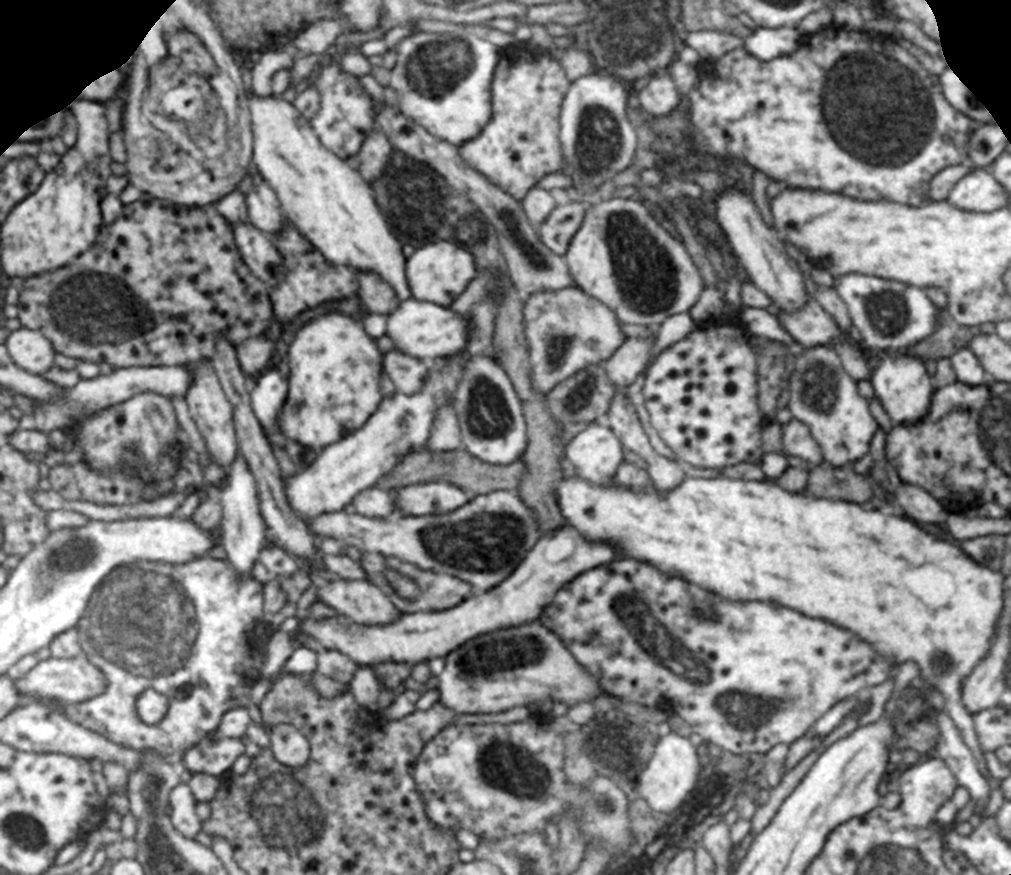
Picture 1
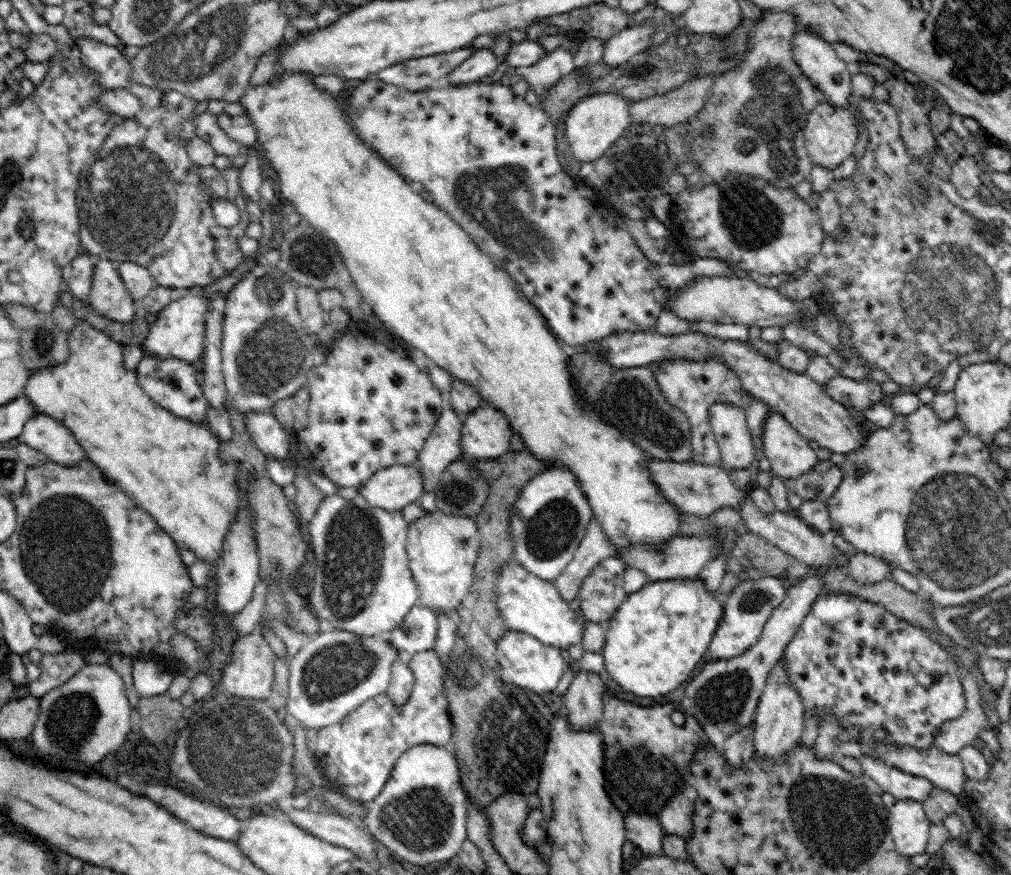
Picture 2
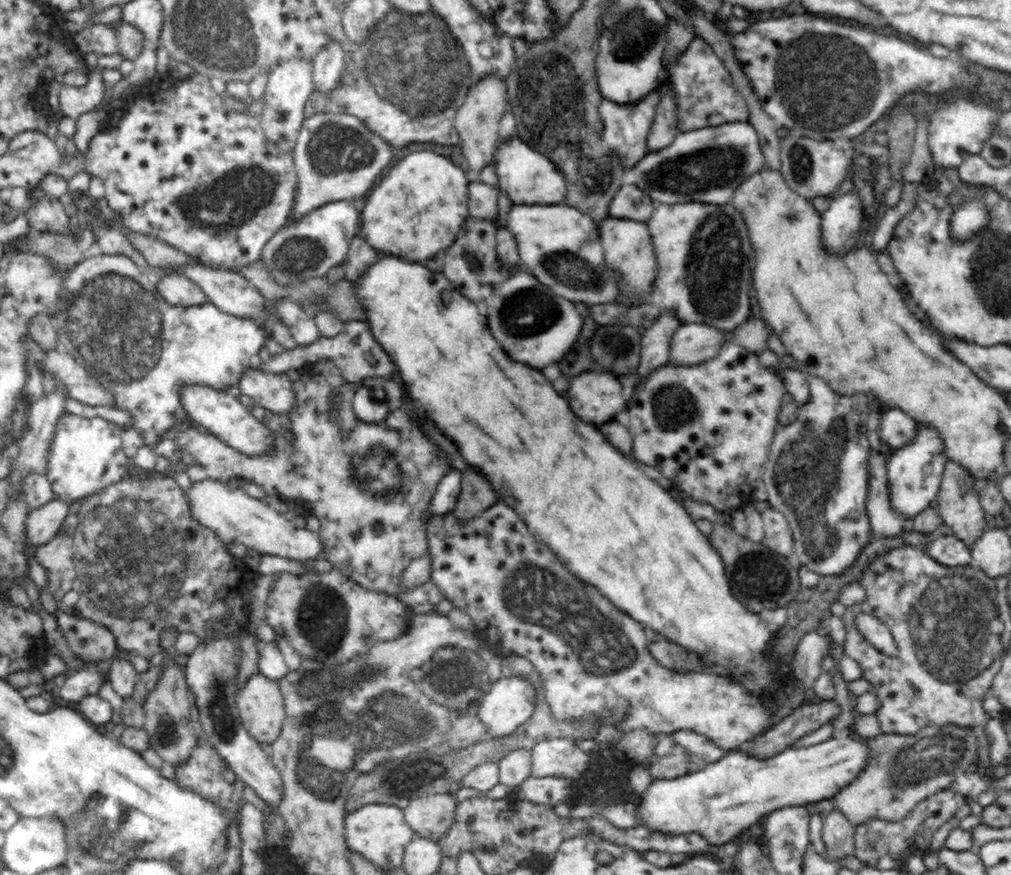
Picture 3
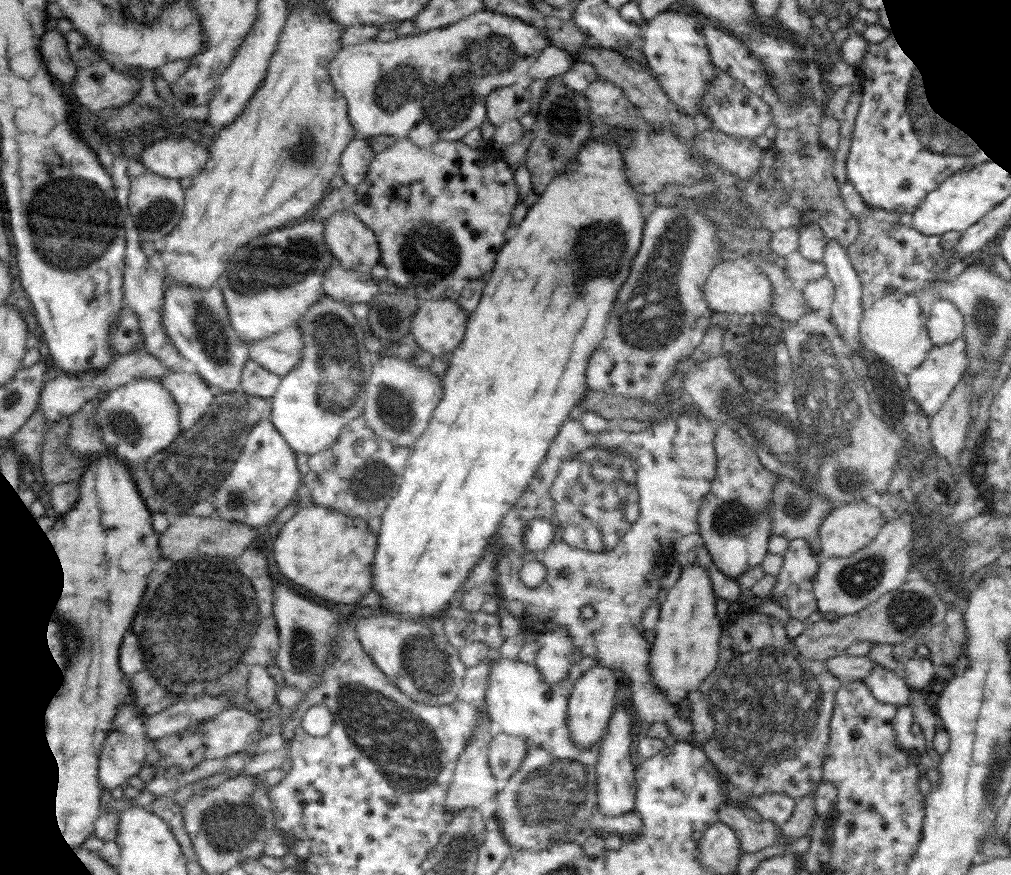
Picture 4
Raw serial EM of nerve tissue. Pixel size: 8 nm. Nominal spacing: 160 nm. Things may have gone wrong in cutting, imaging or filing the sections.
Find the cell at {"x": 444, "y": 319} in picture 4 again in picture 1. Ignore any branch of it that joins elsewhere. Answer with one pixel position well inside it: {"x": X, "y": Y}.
{"x": 594, "y": 454}

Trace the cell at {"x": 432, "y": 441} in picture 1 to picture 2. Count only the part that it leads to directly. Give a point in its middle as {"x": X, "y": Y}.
{"x": 595, "y": 546}

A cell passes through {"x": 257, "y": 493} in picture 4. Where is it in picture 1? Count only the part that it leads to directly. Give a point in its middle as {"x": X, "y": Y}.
{"x": 437, "y": 273}

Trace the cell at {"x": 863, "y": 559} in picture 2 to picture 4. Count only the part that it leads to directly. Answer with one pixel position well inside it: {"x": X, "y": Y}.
{"x": 506, "y": 753}

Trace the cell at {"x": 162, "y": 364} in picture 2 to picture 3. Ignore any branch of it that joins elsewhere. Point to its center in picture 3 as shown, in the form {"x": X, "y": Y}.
{"x": 896, "y": 428}

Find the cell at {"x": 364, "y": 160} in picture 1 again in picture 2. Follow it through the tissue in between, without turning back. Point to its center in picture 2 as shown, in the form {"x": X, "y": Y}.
{"x": 508, "y": 814}

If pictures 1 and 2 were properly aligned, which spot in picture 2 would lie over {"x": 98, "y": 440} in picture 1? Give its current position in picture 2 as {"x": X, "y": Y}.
{"x": 900, "y": 705}

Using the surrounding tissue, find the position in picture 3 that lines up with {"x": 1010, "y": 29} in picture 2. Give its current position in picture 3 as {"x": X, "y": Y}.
{"x": 84, "y": 838}

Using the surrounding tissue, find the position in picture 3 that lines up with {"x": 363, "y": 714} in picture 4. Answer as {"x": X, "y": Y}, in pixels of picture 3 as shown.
{"x": 264, "y": 177}

